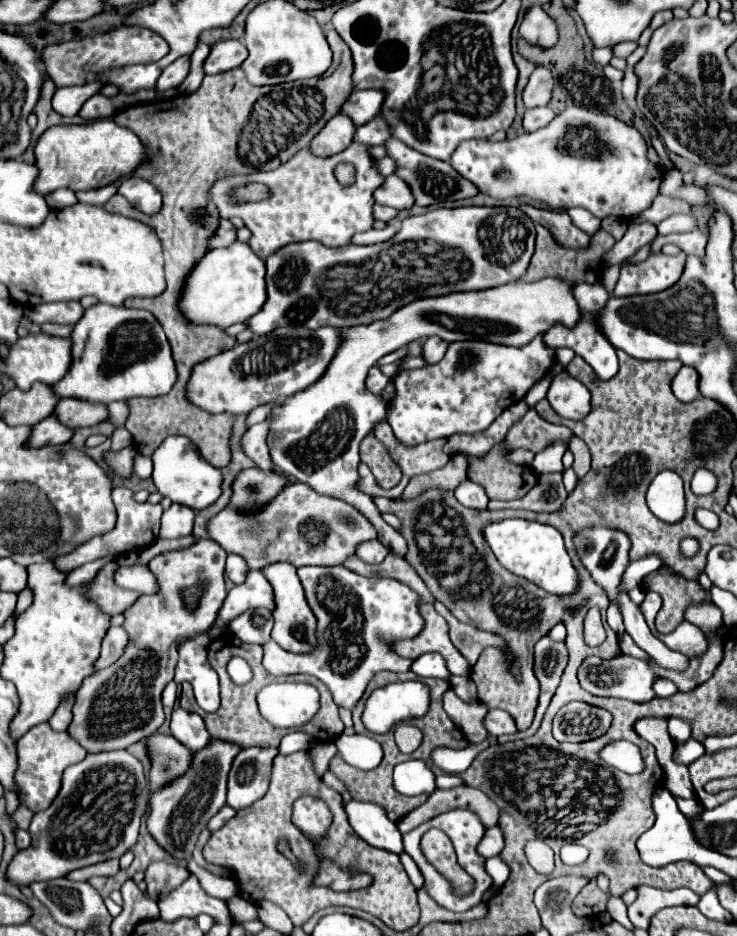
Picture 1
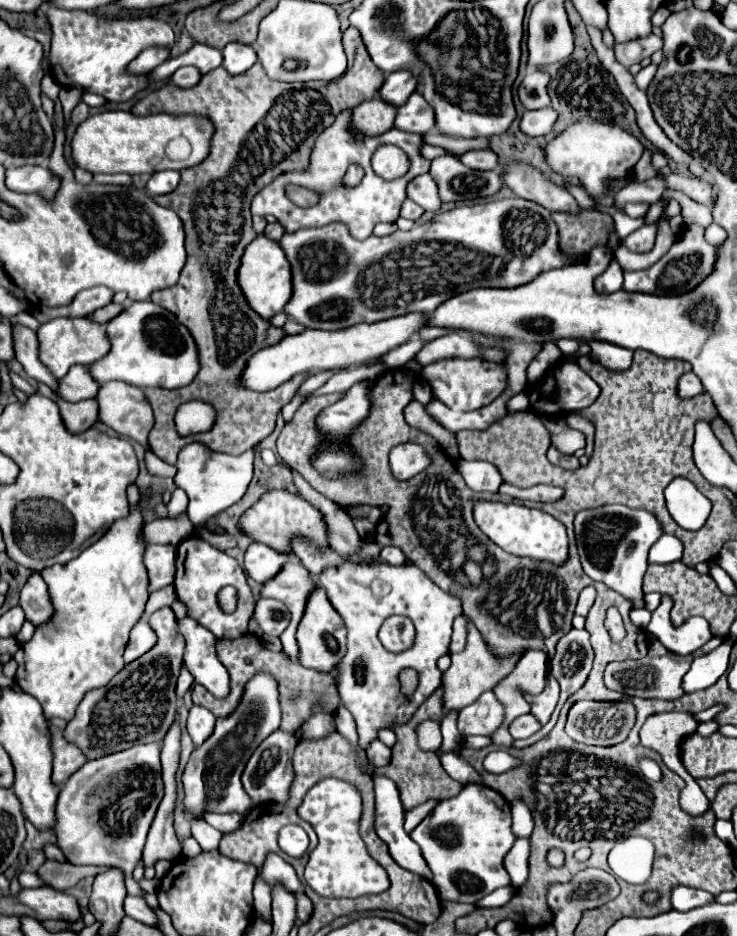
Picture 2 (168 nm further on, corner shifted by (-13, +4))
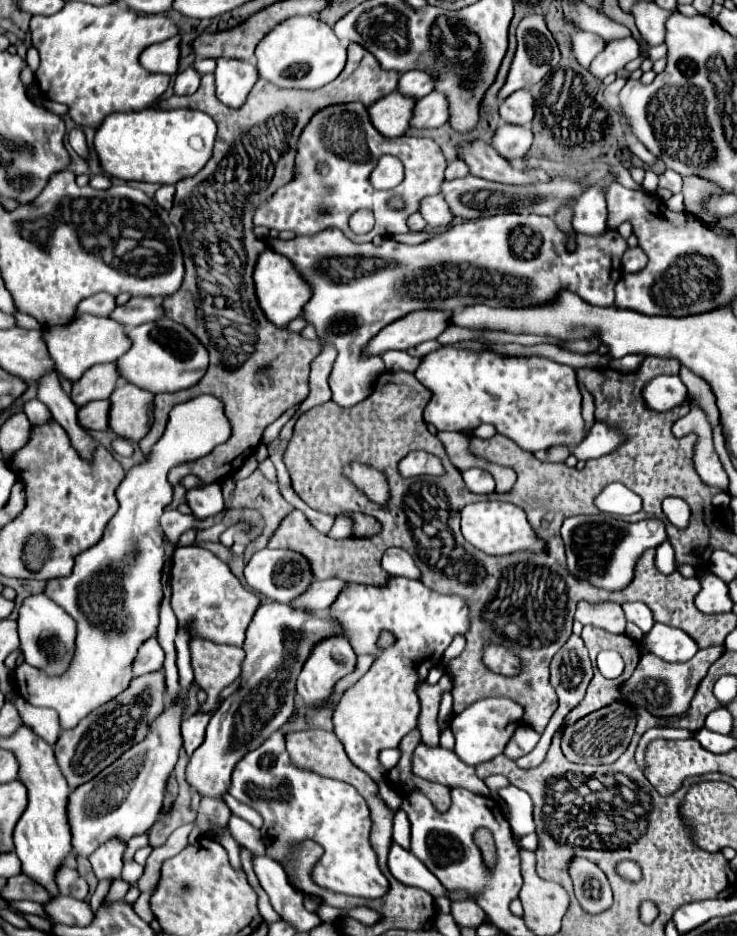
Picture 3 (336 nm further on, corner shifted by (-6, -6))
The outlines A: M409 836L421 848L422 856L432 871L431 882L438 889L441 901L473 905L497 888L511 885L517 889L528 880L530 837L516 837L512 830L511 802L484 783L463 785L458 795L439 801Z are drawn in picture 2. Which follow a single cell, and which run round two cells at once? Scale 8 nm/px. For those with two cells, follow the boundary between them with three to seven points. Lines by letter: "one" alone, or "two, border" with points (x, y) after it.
A: two, border (517, 838), (504, 857), (504, 867), (510, 877), (511, 884)

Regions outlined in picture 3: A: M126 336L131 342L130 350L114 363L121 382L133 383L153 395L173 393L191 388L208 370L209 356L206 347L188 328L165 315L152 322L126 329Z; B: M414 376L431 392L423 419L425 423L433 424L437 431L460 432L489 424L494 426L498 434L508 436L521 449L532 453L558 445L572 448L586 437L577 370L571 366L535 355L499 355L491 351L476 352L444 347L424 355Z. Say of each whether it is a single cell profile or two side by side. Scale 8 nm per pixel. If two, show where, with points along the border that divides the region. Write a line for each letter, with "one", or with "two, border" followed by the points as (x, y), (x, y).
A: one
B: one

